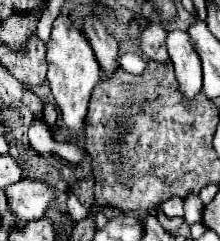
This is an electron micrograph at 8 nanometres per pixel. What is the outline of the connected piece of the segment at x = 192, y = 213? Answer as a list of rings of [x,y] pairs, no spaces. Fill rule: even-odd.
[[[190,194],[186,200],[184,200],[184,220],[188,224],[196,224],[202,220],[202,200],[196,196],[196,194]]]

